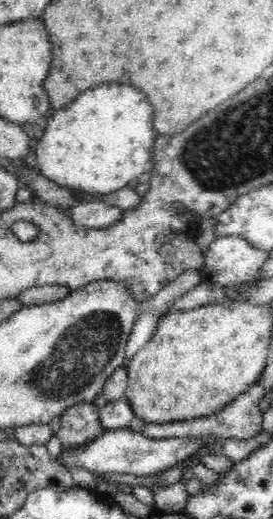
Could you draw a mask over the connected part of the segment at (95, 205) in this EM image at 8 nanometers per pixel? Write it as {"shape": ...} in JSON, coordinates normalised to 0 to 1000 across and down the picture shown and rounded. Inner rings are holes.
{"shape":[[[289,387],[249,403],[249,416],[282,437],[337,437],[341,441],[396,439],[443,422],[451,405],[374,387]]]}

